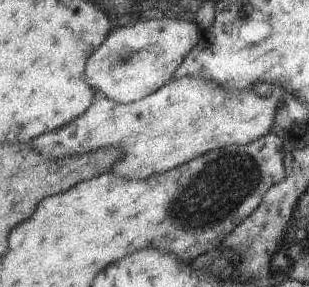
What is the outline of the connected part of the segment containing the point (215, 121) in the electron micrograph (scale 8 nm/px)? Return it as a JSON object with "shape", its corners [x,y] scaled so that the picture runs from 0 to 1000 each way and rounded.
{"shape":[[[592,268],[579,275],[553,275],[544,293],[534,293],[521,310],[498,317],[489,331],[469,334],[463,345],[437,348],[434,355],[414,362],[388,362],[366,348],[350,348],[333,334],[307,331],[304,348],[294,355],[294,366],[282,376],[282,387],[246,408],[227,432],[207,436],[178,456],[136,463],[129,474],[120,474],[107,491],[100,491],[100,519],[113,519],[113,530],[133,537],[149,557],[188,557],[191,551],[220,551],[230,544],[265,544],[269,537],[285,537],[288,530],[304,530],[307,523],[346,516],[375,516],[385,523],[388,544],[382,557],[362,575],[359,606],[379,603],[385,617],[405,617],[405,624],[469,624],[485,620],[489,610],[508,610],[518,603],[534,603],[534,596],[553,596],[583,575],[615,564],[621,554],[650,547],[670,530],[715,519],[744,509],[744,505],[799,505],[841,477],[861,474],[874,463],[877,439],[883,432],[883,415],[890,408],[890,387],[896,369],[919,355],[916,334],[935,334],[948,341],[948,331],[935,331],[935,314],[909,310],[900,300],[890,300],[883,324],[871,341],[845,341],[822,321],[757,321],[748,334],[731,328],[712,296],[702,296],[696,286],[660,279],[657,272],[621,272],[621,268]]]}

